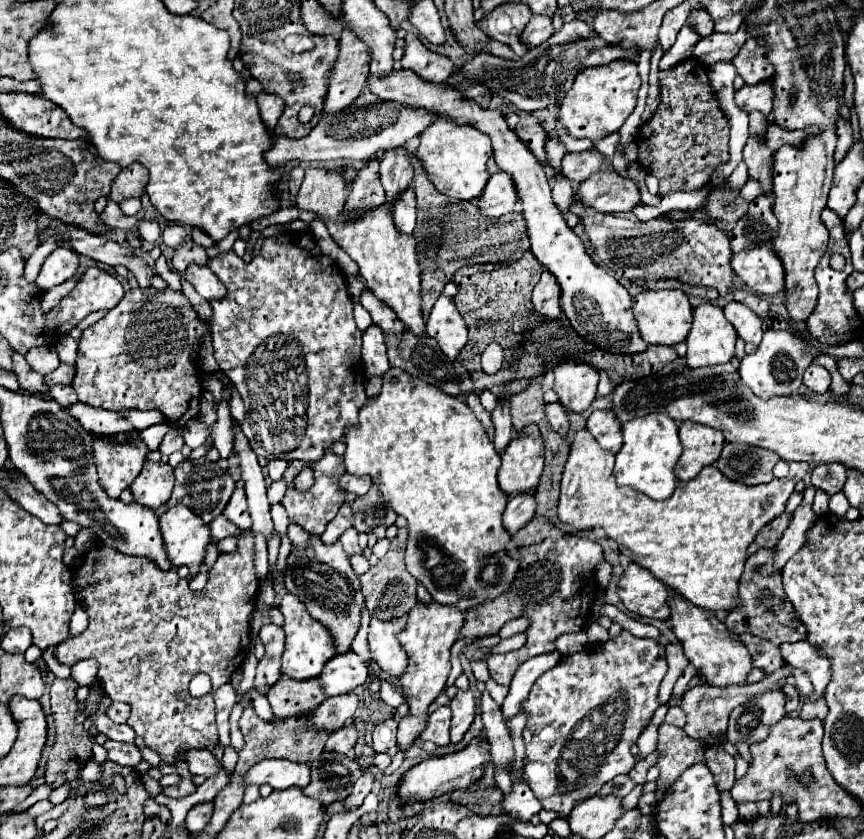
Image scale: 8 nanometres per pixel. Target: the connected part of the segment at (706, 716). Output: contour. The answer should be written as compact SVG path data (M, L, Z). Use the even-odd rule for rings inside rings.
M784 664L780 670L768 674L764 680L760 682L754 682L754 684L746 684L746 686L729 686L728 688L716 688L708 686L708 684L700 684L700 686L694 686L694 688L688 688L684 694L682 694L682 700L680 700L680 708L686 712L686 732L692 734L694 738L712 738L716 734L724 734L726 732L726 722L728 722L728 716L730 712L752 700L756 694L762 694L766 690L772 690L780 684L786 682L788 676L792 676L792 666L790 664Z

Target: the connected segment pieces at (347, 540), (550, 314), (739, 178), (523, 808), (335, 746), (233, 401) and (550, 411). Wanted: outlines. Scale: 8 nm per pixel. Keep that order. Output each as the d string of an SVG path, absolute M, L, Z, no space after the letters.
M356 528L346 530L346 532L340 536L340 542L342 542L344 552L348 554L348 558L354 556L354 554L362 554L362 548L358 546L358 532L356 532Z
M542 268L542 276L532 292L534 310L544 318L560 318L564 312L560 306L560 298L562 298L562 290L558 288L558 280L554 278L554 274Z
M740 162L740 164L736 166L736 170L730 174L730 178L726 180L726 186L730 186L730 188L742 188L742 186L746 184L746 180L748 180L746 164L744 164L744 162Z
M524 782L514 784L512 792L504 796L502 806L504 806L504 812L508 812L510 816L516 816L520 820L530 820L534 814L538 814L542 810L542 804L538 802L538 798L530 790L530 786L526 786Z
M346 724L344 728L332 732L326 740L326 752L336 752L336 754L346 754L354 744L356 744L356 728L352 724Z
M230 384L230 394L232 394L232 398L230 398L230 412L232 412L232 417L239 423L242 423L246 416L246 408L242 398L240 398L240 394L238 394L238 390L232 384Z
M552 402L552 404L544 404L544 414L550 422L550 426L560 432L562 436L568 432L568 416L566 410L560 406L560 402Z

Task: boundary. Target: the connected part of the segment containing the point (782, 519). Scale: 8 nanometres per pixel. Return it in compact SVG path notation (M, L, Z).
M784 512L784 514L776 516L774 520L770 520L770 522L760 530L760 534L756 536L756 540L754 540L752 546L748 548L748 552L754 554L754 552L760 550L760 548L774 548L774 546L778 544L778 540L780 540L782 532L786 530L788 522L790 522L790 514L788 514L788 512Z

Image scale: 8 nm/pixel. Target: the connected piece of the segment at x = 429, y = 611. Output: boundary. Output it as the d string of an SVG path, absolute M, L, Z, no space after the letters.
M416 602L416 606L408 612L406 628L398 634L400 644L408 654L408 670L406 670L406 674L402 674L400 684L404 688L404 696L410 706L410 716L402 718L400 726L398 726L400 750L406 750L412 744L412 740L420 734L420 730L424 730L424 724L428 718L426 708L428 708L428 704L434 702L434 698L442 692L442 686L444 686L444 678L442 678L440 682L436 682L434 688L428 688L428 660L450 660L450 648L456 642L456 636L458 636L458 630L462 628L462 624L464 624L464 614L454 604Z

